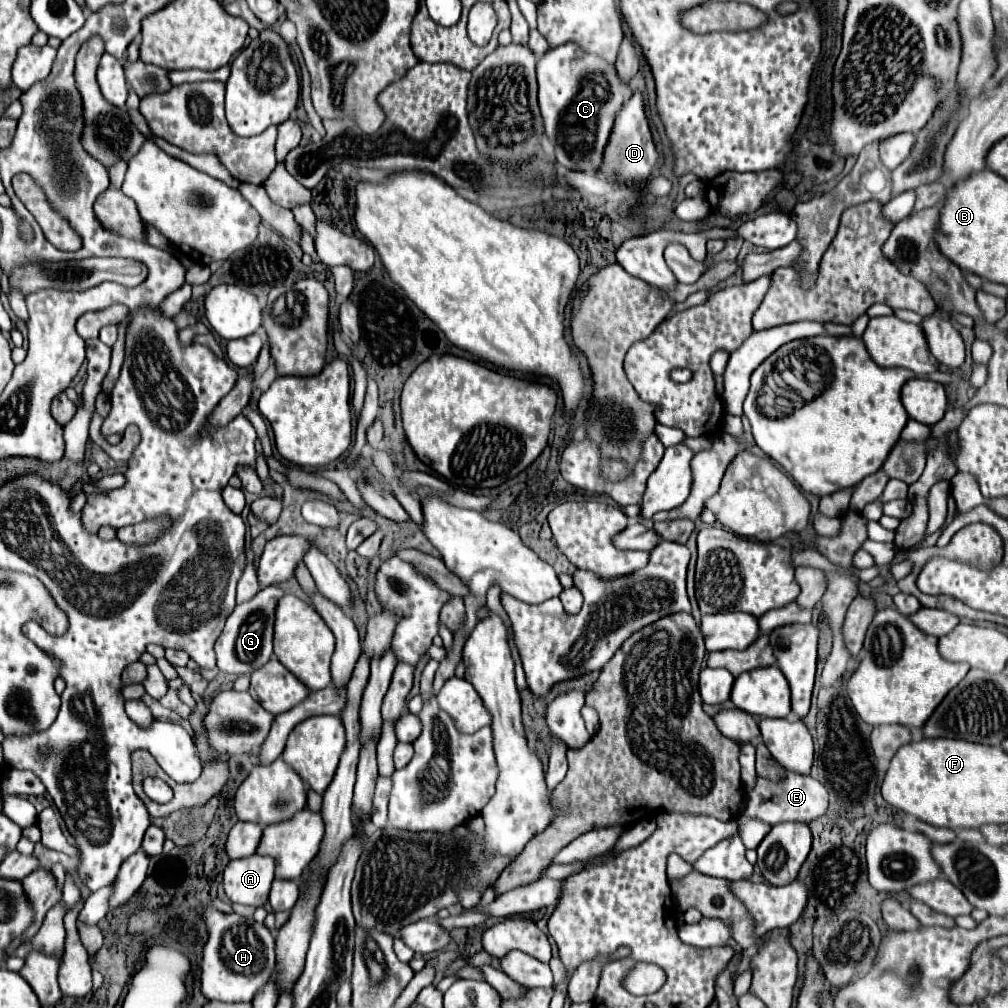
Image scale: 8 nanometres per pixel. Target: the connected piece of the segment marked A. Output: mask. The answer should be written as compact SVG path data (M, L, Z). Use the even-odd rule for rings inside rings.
M263 855L233 859L225 867L223 887L233 903L261 907L271 891L275 879L275 861Z

